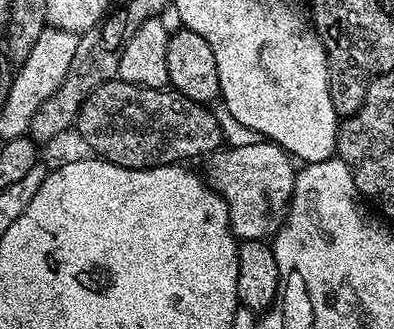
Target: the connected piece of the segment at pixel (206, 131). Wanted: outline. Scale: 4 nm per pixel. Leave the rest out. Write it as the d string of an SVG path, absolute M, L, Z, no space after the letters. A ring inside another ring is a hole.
M119 78L98 86L84 99L80 113L76 115L74 128L75 131L80 131L81 138L96 151L93 153L99 159L108 160L123 168L157 168L189 162L195 156L207 157L215 153L224 144L222 126L218 126L218 118L211 107L194 102L168 86L147 88Z

